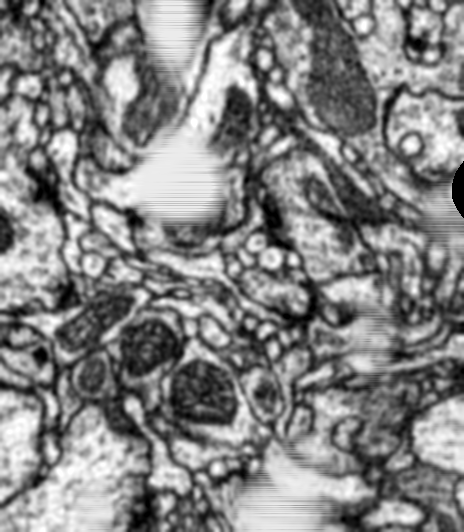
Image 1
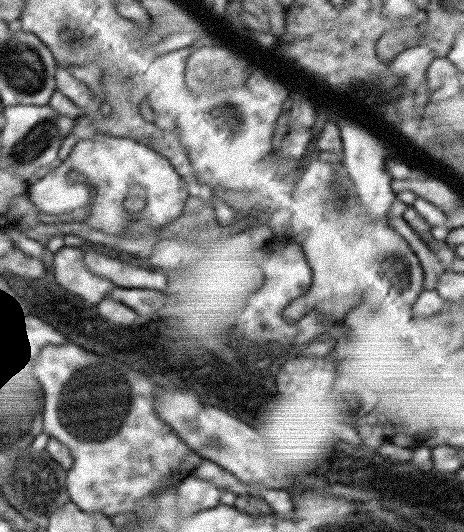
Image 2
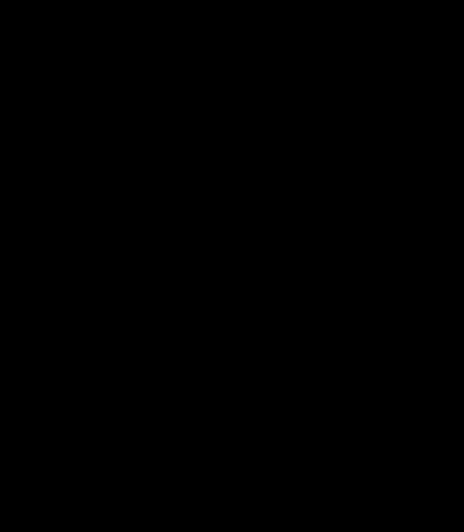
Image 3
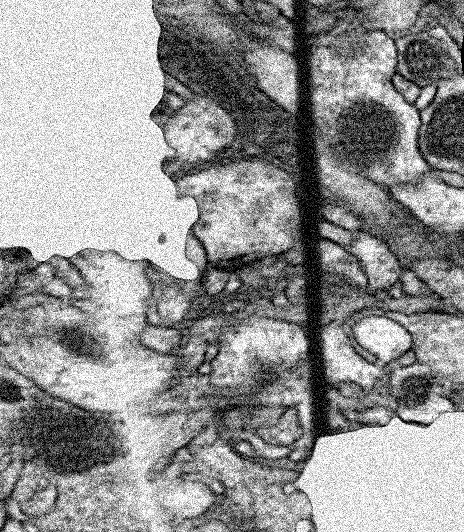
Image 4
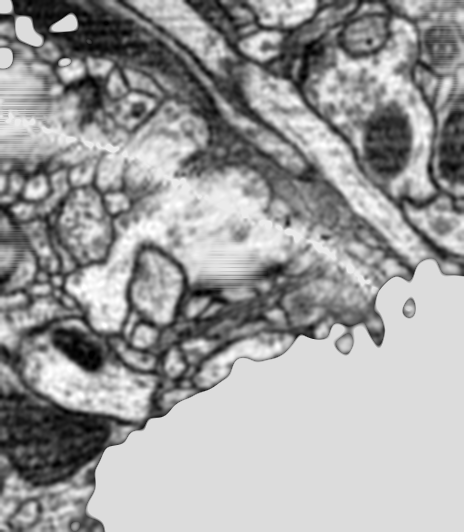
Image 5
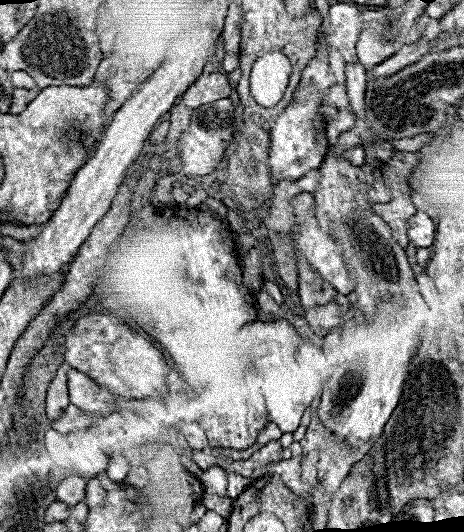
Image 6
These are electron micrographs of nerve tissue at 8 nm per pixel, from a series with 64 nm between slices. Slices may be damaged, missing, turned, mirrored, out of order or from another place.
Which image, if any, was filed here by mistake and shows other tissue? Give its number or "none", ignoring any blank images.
1

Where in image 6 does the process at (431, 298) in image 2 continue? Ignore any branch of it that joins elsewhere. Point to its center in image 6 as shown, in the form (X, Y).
(216, 480)

